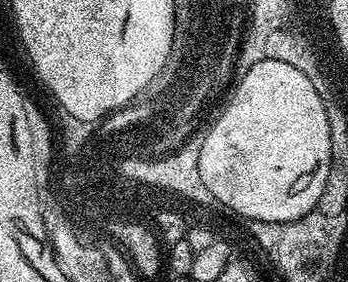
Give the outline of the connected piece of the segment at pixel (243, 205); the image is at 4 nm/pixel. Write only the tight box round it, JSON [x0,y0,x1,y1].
[198,61,331,221]

